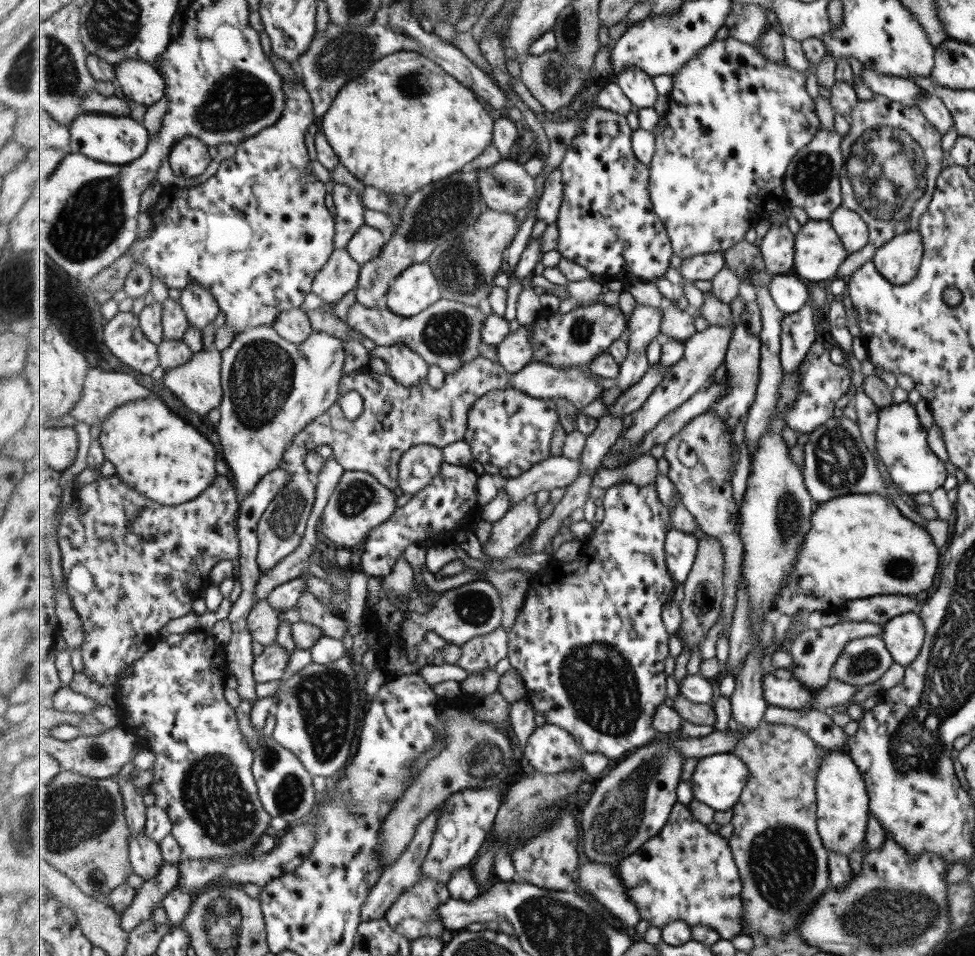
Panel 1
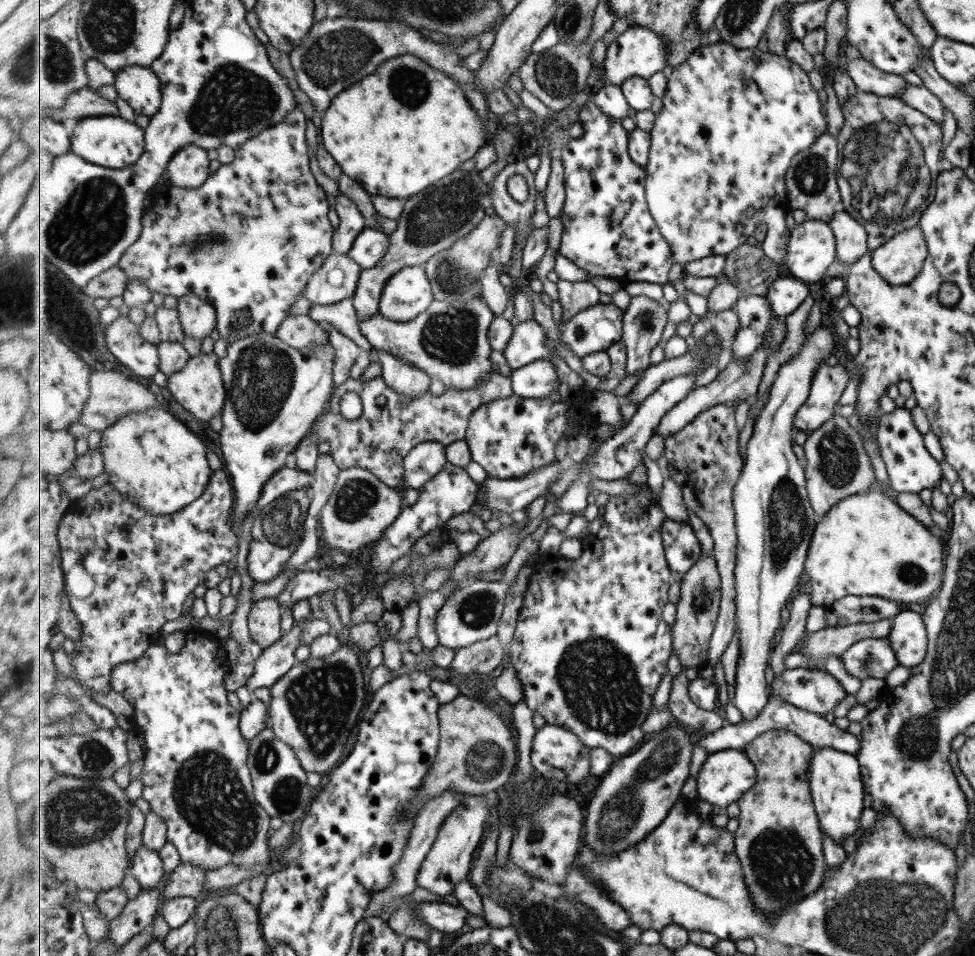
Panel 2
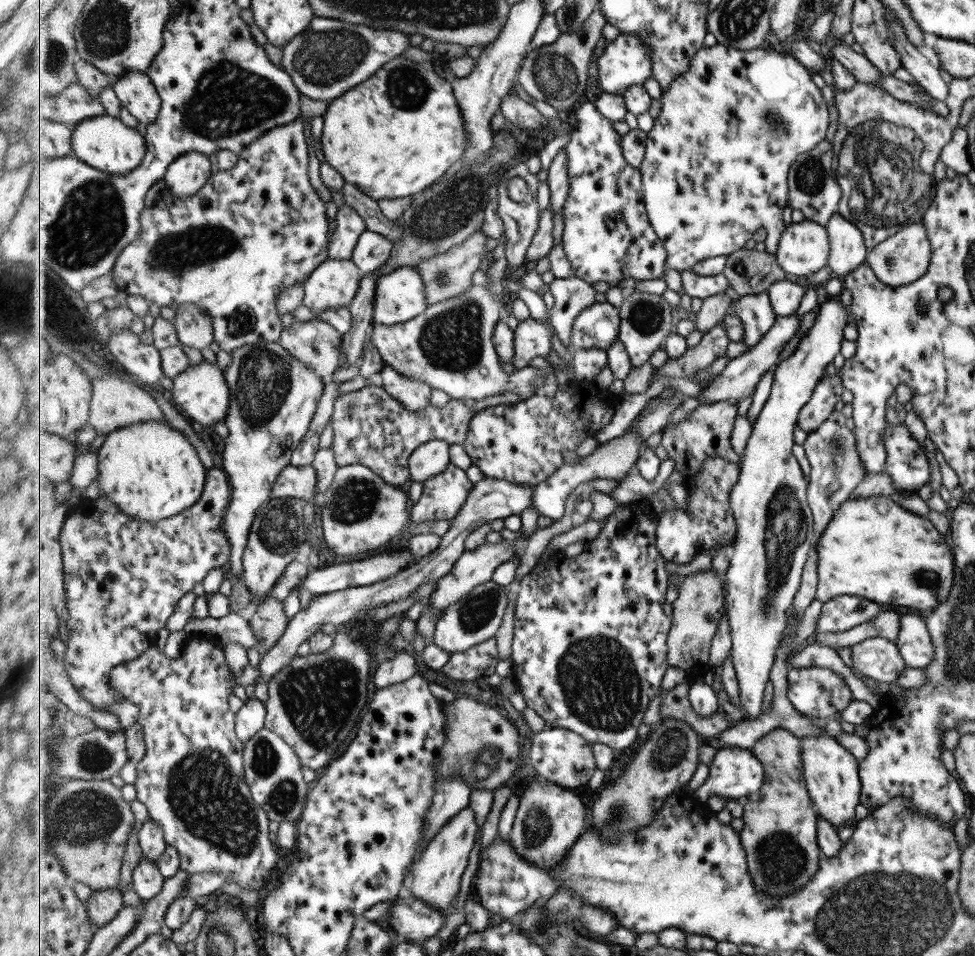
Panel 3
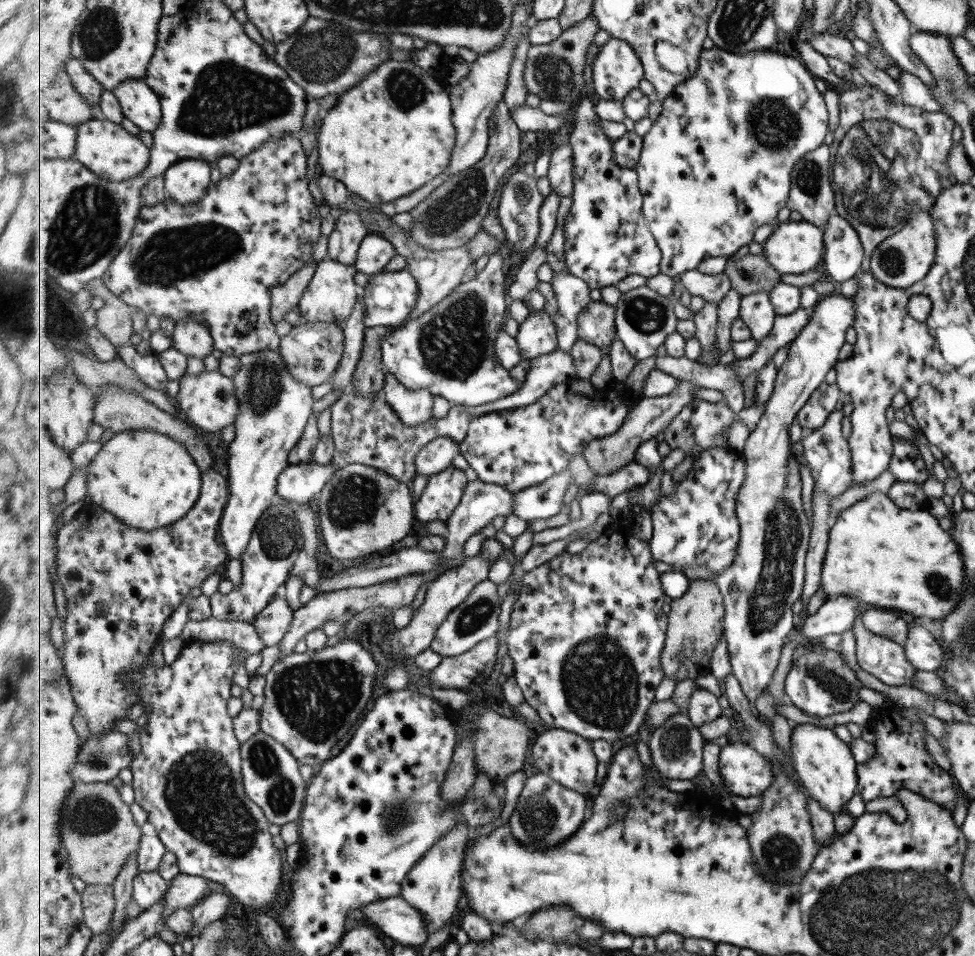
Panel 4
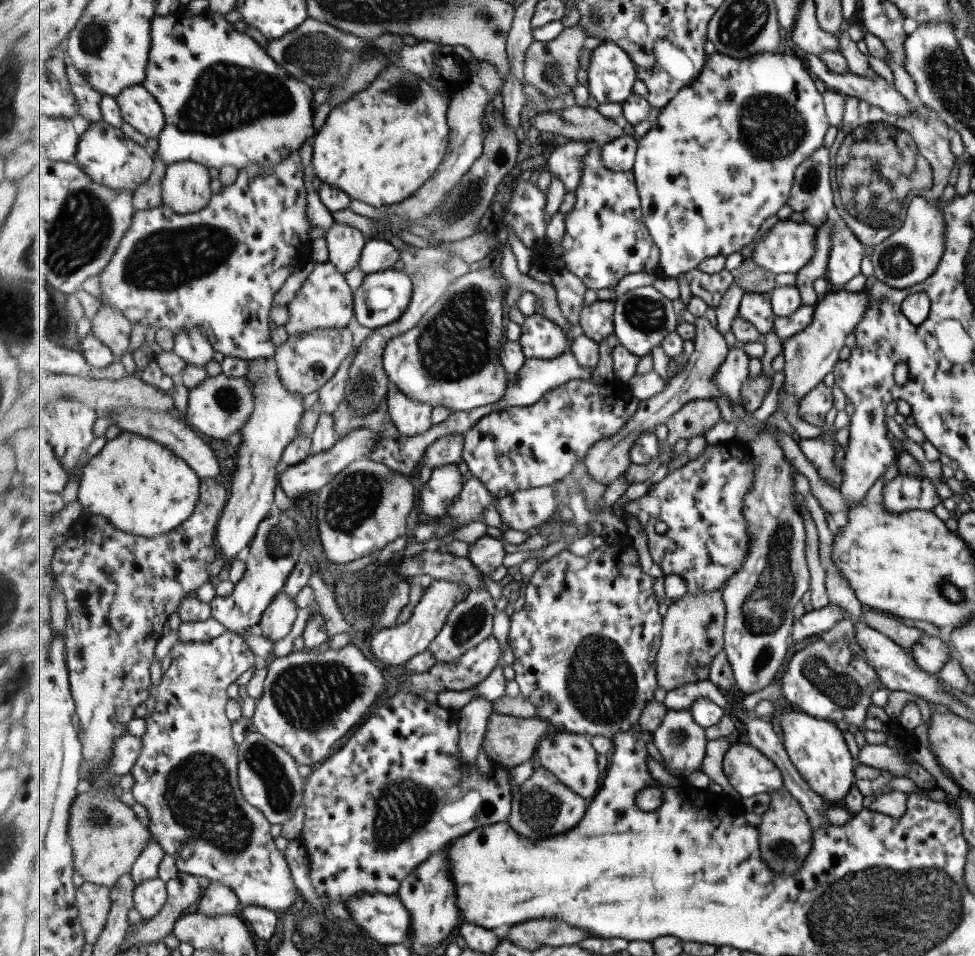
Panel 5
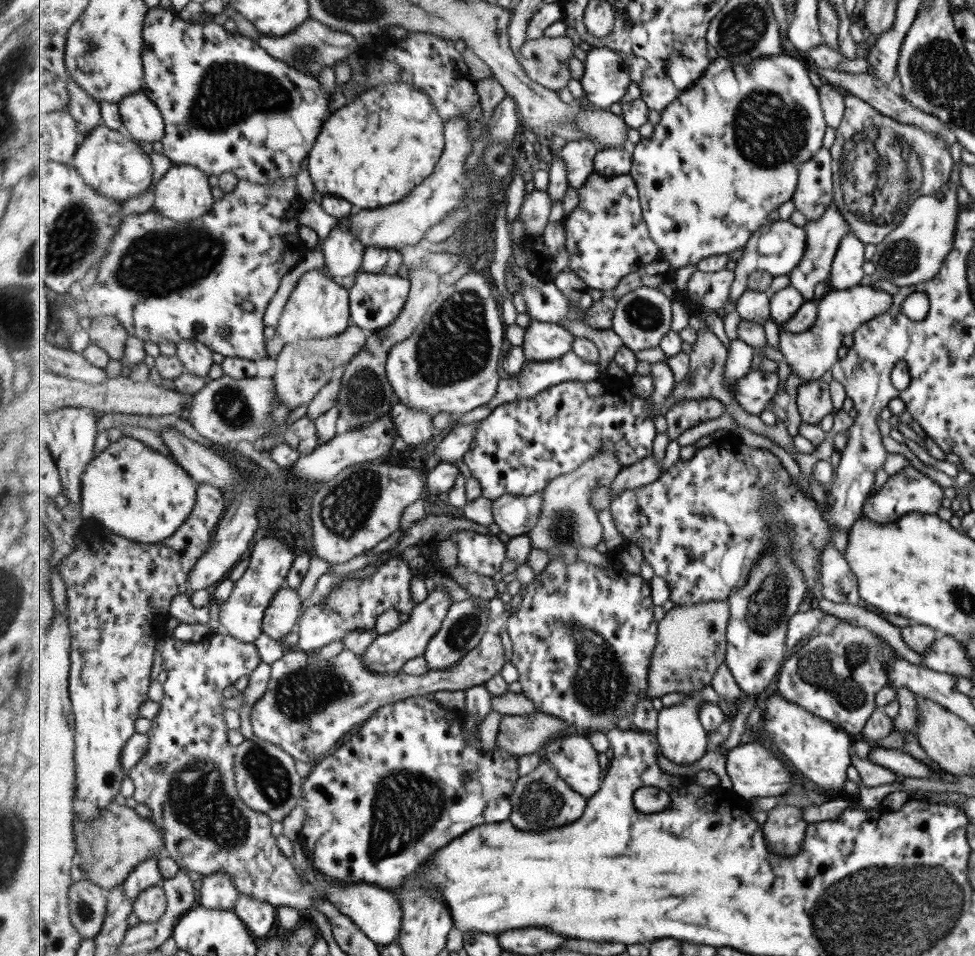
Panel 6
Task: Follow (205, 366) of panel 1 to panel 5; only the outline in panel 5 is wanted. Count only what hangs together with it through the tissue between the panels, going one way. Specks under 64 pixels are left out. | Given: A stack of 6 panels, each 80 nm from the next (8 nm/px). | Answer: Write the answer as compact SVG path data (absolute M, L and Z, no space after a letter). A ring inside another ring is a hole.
M221 372L217 376L208 375L205 382L189 390L185 420L208 437L227 440L233 434L241 434L245 423L253 417L253 412L256 412L256 394L252 382L245 377L228 377Z

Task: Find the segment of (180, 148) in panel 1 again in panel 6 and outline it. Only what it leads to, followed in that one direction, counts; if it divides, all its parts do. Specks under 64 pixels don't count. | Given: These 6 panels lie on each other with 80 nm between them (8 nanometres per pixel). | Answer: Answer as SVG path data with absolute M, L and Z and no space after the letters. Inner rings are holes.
M172 164L167 174L157 183L153 209L175 222L189 222L201 218L214 208L211 187L213 179L199 166Z

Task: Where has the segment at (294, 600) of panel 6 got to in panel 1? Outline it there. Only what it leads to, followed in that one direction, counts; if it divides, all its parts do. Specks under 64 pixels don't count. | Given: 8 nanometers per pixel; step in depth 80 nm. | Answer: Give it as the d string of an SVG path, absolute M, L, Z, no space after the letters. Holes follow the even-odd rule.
M267 599L256 601L248 616L252 637L265 648L278 642L280 632L278 611Z

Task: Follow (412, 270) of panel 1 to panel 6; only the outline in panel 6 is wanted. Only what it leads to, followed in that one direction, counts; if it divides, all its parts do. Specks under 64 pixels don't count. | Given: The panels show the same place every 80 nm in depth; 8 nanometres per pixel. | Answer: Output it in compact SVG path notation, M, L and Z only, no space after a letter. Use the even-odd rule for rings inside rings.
M360 272L350 288L353 323L366 332L377 332L392 325L393 320L403 312L403 306L409 298L409 288L411 282L398 275Z

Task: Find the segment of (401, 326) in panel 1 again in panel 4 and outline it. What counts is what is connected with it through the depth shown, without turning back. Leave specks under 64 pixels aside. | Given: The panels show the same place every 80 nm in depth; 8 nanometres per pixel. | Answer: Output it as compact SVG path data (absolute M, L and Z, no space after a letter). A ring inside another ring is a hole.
M501 252L489 256L489 261L482 271L472 280L465 280L451 296L423 314L419 319L398 328L381 342L381 352L387 371L392 372L407 387L413 390L430 390L435 396L444 396L452 404L463 406L488 405L516 393L525 382L515 381L509 371L501 365L496 354L497 336L505 322L507 310L507 276L503 266L507 266Z

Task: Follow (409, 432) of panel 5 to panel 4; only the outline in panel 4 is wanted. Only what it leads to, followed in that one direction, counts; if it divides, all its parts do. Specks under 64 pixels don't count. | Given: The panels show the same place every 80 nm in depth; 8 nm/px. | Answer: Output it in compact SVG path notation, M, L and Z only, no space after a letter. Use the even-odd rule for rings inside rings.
M392 372L386 376L382 393L407 427L419 427L434 416L434 394L407 388Z

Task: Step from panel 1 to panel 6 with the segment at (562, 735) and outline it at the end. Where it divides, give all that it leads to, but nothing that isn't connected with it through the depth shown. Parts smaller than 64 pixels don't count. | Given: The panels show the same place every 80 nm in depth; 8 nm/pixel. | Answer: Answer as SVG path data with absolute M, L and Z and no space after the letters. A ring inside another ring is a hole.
M565 734L550 741L542 755L545 762L553 764L557 774L581 796L589 800L601 791L603 770L589 735Z

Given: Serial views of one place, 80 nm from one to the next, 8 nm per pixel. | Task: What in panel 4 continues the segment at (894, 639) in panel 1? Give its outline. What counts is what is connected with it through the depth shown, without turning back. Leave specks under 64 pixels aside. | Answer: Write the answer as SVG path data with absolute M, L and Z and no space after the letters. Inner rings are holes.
M906 618L907 638L902 645L907 660L916 668L933 672L941 664L942 648L925 627L913 625Z

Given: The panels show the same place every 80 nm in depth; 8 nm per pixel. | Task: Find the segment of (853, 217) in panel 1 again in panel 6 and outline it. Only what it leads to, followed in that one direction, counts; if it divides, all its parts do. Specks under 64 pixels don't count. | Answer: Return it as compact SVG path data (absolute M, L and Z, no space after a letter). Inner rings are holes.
M851 232L840 241L832 260L831 276L827 279L827 284L835 291L852 289L863 278L863 245Z

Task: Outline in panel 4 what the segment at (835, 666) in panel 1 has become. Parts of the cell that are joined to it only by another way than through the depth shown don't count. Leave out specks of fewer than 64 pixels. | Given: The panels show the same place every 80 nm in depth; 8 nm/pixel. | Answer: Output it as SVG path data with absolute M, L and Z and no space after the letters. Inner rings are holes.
M857 617L852 624L855 656L861 670L887 686L910 686L916 668L907 660L902 645L872 634Z

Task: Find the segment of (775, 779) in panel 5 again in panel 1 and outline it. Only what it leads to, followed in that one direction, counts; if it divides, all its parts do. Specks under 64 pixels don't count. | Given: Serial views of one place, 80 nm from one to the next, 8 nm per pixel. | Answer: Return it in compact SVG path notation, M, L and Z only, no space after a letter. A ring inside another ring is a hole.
M720 753L700 759L691 778L694 799L713 810L732 809L747 787L749 768L734 753Z

